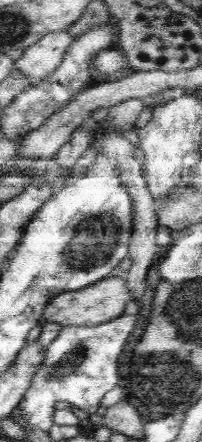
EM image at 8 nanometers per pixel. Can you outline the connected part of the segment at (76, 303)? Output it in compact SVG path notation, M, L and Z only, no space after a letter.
M120 272L103 278L83 289L64 291L53 295L47 302L43 317L47 322L58 323L62 326L94 326L105 320L116 318L124 312L126 303L130 300L127 279Z

